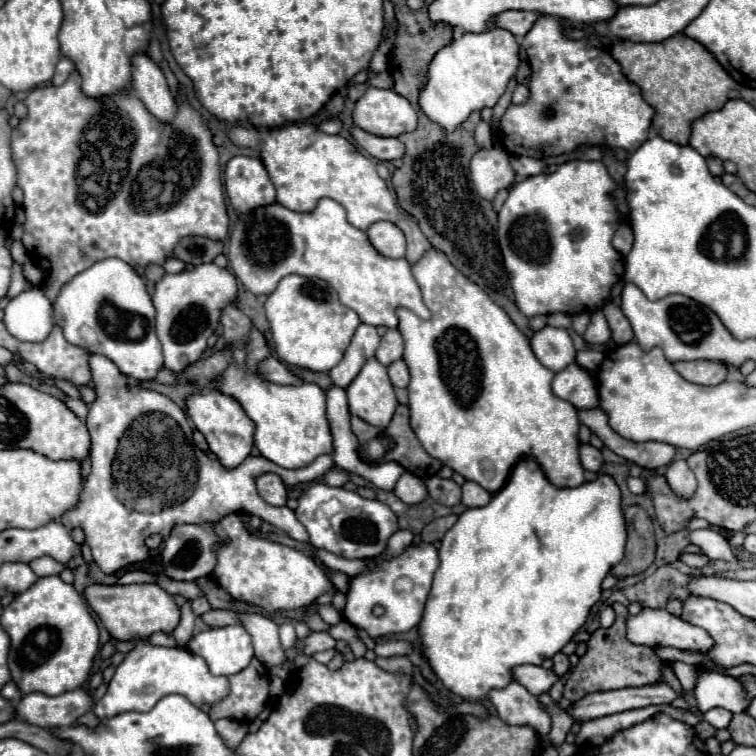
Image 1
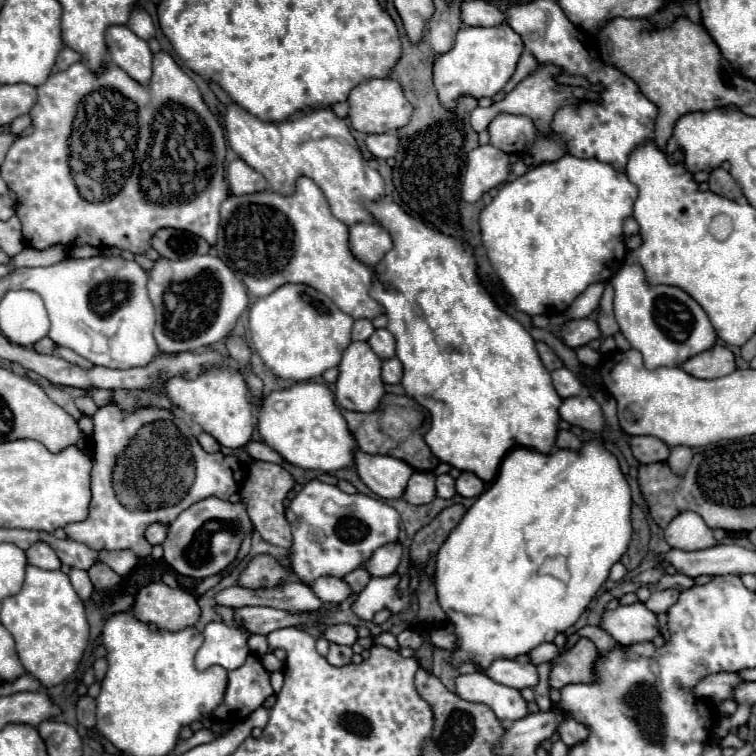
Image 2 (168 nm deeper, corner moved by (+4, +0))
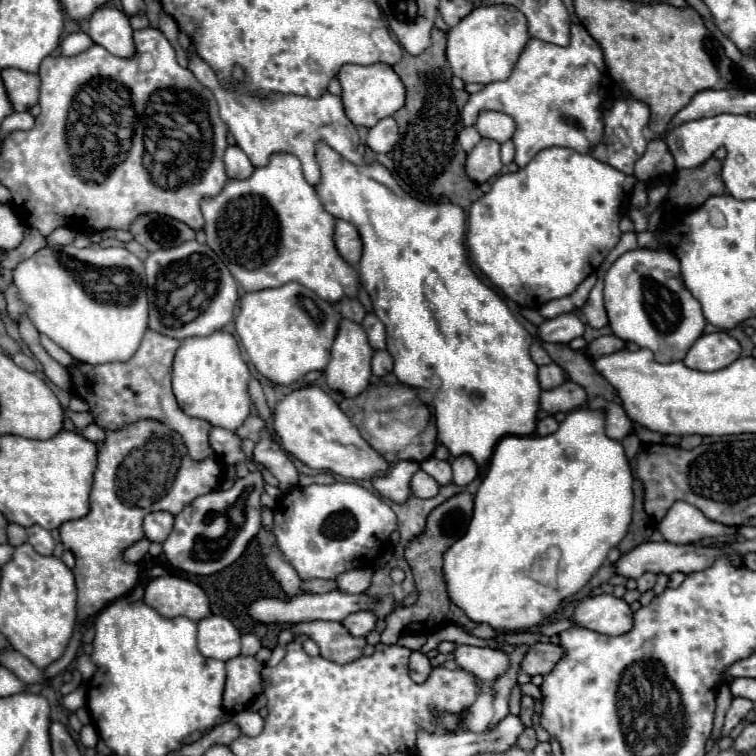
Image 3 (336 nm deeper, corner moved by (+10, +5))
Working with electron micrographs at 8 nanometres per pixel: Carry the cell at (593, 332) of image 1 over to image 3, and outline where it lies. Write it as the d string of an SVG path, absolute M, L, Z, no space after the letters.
M565 313L543 321L539 325L539 339L545 343L569 343L571 339L581 337L583 331L583 321L573 313Z

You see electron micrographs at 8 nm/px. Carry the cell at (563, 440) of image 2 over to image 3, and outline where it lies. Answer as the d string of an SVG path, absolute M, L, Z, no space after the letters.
M547 415L547 417L539 419L539 423L537 423L537 429L535 429L535 433L537 433L537 435L551 435L553 431L557 431L557 427L559 427L559 423L555 421L555 417Z

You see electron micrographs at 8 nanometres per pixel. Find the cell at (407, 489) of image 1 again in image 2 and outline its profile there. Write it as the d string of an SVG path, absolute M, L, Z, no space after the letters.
M413 472L407 482L403 500L409 504L427 504L435 498L435 474L433 472Z

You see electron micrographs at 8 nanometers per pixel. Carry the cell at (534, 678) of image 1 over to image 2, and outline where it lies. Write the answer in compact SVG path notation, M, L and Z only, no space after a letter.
M495 660L491 668L483 670L483 674L491 676L499 684L507 684L511 688L535 688L539 682L537 668L531 662L519 660Z

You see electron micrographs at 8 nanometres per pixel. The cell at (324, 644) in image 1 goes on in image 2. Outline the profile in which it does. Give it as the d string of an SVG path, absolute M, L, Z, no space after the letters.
M339 624L339 626L327 626L327 628L321 632L321 638L325 638L327 642L333 642L333 644L351 646L351 644L357 640L357 632L355 632L353 626Z

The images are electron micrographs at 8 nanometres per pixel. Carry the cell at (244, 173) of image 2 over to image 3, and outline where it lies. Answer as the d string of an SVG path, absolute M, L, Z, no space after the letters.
M227 147L223 159L225 159L225 171L231 179L247 179L255 169L249 157L239 147Z

